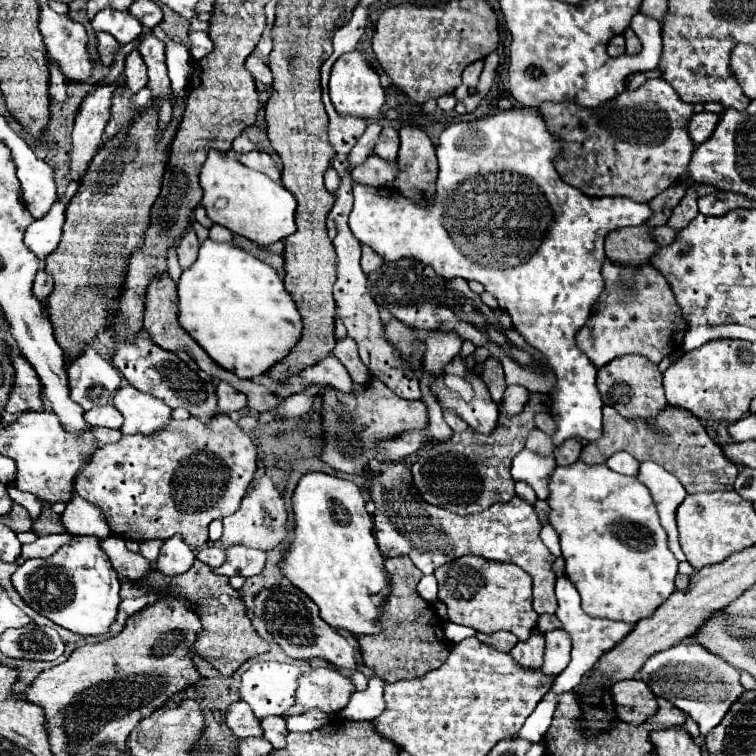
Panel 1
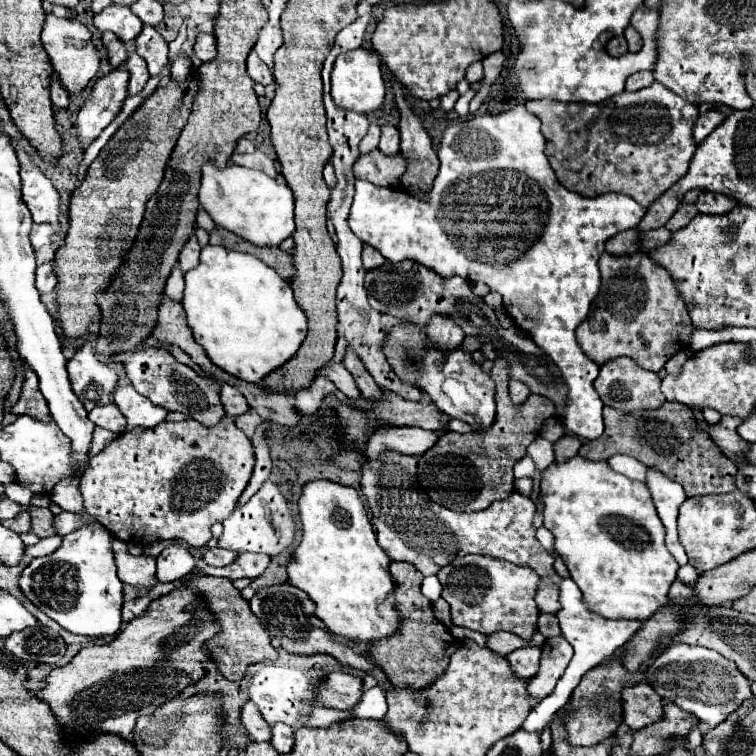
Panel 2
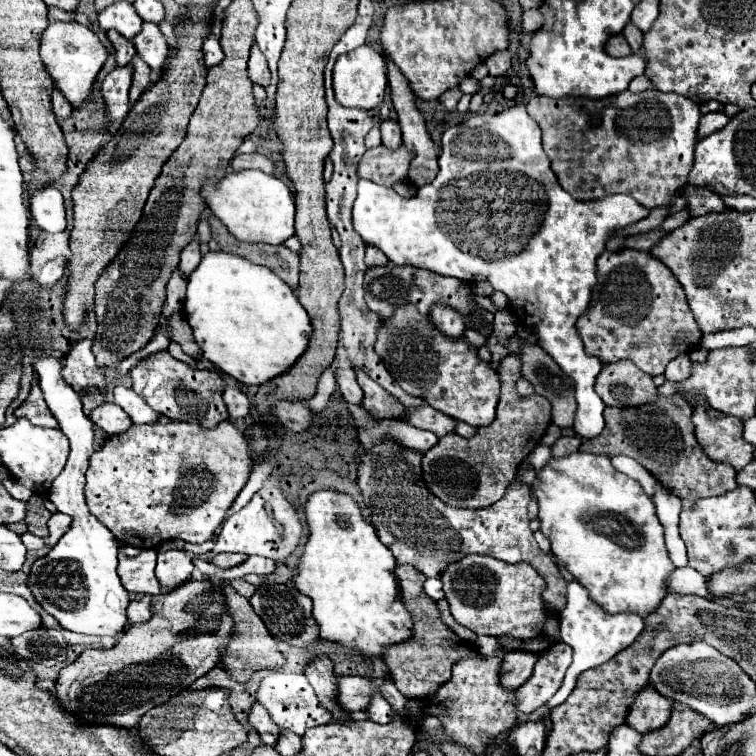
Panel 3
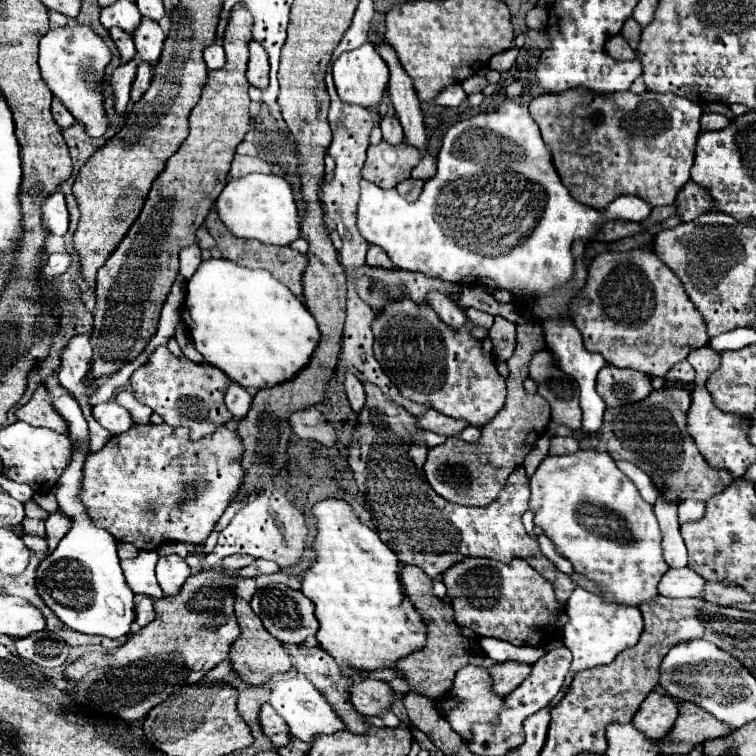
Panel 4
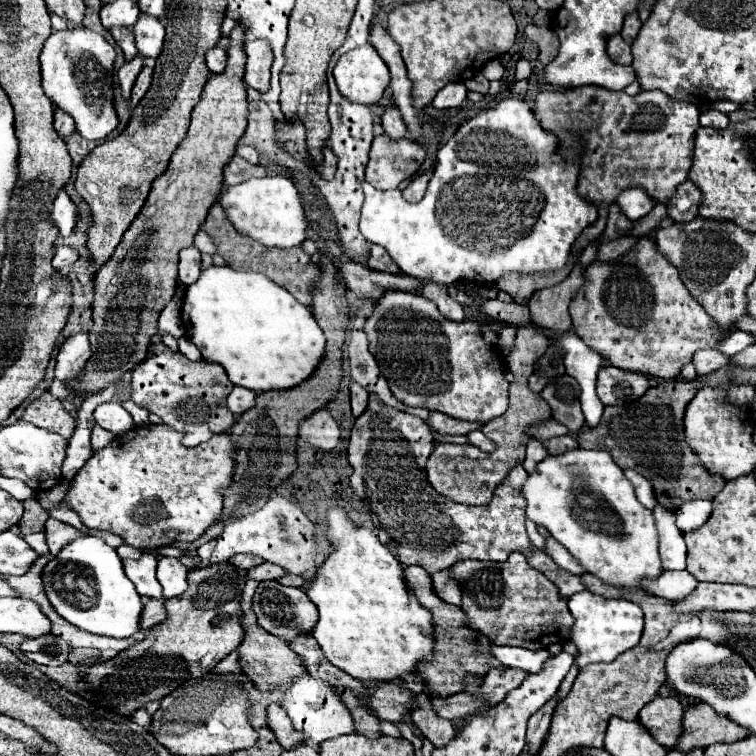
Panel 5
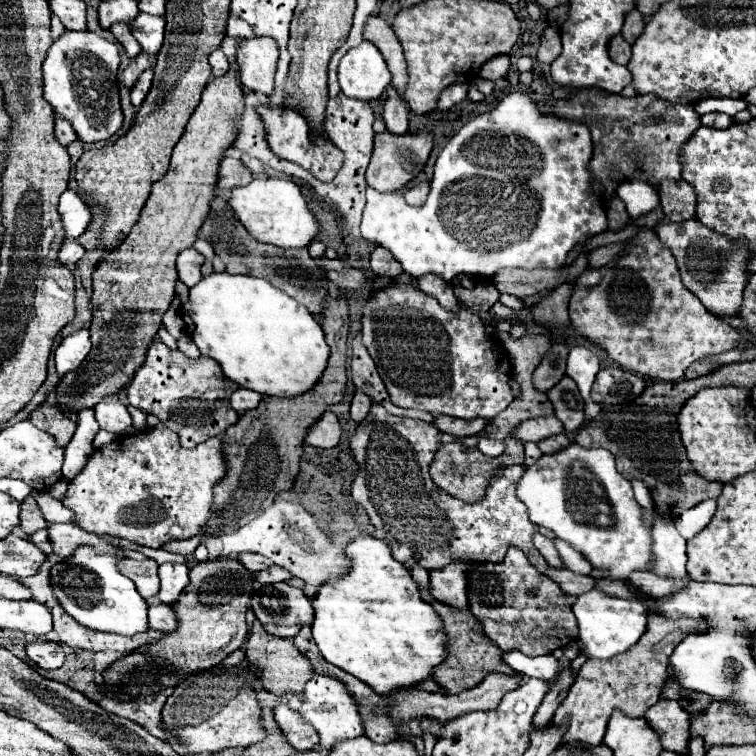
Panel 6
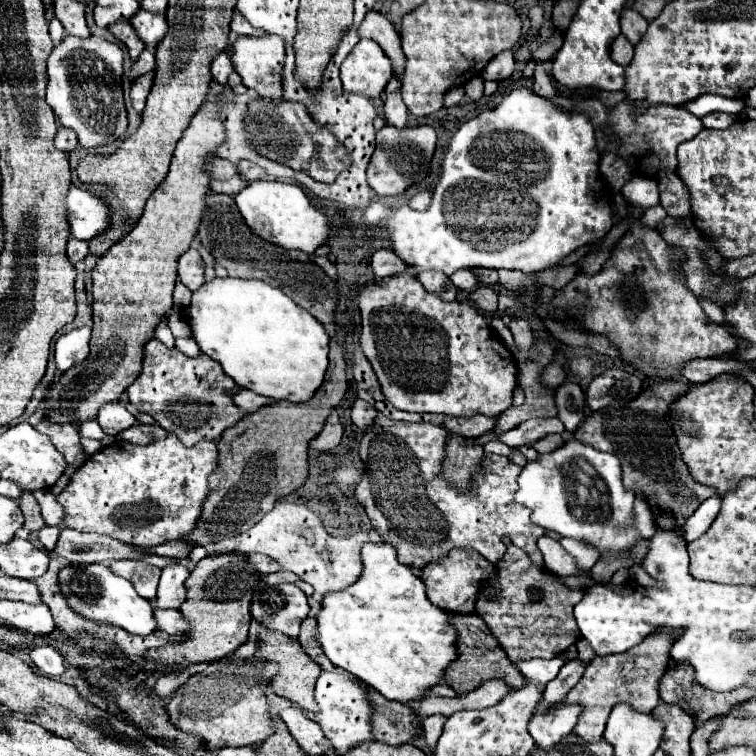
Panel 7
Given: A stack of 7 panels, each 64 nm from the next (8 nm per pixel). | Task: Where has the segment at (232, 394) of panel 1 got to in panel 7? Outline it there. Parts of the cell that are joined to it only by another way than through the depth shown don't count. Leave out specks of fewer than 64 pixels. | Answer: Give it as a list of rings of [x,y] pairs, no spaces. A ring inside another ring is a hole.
[[[240,390],[240,392],[234,396],[234,402],[236,402],[236,406],[238,406],[244,414],[252,414],[254,410],[260,410],[262,406],[272,404],[272,400],[262,398],[262,396],[254,394],[252,390]]]

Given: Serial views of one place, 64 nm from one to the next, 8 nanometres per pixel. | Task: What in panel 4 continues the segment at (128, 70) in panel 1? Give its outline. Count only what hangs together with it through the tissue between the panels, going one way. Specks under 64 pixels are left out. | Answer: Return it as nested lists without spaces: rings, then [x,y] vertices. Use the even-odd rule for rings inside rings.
[[[140,62],[140,66],[138,66],[138,74],[136,74],[136,80],[134,80],[134,84],[132,84],[132,92],[130,92],[132,102],[138,102],[138,100],[142,98],[142,94],[144,94],[144,92],[148,90],[148,86],[150,86],[150,80],[152,80],[150,64]]]

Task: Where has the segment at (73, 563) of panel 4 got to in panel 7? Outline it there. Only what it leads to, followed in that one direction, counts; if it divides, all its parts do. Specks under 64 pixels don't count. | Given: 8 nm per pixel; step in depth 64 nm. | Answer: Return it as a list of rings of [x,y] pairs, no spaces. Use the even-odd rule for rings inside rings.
[[[104,564],[68,566],[68,568],[60,570],[58,580],[60,580],[62,594],[66,596],[70,606],[84,618],[116,624],[116,626],[128,630],[130,634],[140,634],[140,636],[148,636],[156,630],[154,608],[152,608],[150,600],[138,596],[134,586],[130,582],[126,582],[124,578],[114,576],[108,566],[104,566]]]

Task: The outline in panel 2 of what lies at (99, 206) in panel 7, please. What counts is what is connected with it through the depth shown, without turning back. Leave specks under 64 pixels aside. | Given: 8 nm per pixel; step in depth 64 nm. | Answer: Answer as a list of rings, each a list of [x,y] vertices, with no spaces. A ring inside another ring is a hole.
[[[22,168],[20,176],[24,202],[32,212],[32,220],[36,224],[52,224],[54,228],[60,228],[60,194],[52,182],[42,174],[40,168]]]

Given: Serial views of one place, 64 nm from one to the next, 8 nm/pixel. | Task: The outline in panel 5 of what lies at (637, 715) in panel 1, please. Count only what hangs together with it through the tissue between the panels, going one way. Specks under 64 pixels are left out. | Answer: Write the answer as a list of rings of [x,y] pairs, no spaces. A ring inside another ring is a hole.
[[[656,696],[640,710],[640,724],[656,738],[658,744],[672,750],[678,748],[682,736],[684,708],[674,696]]]

